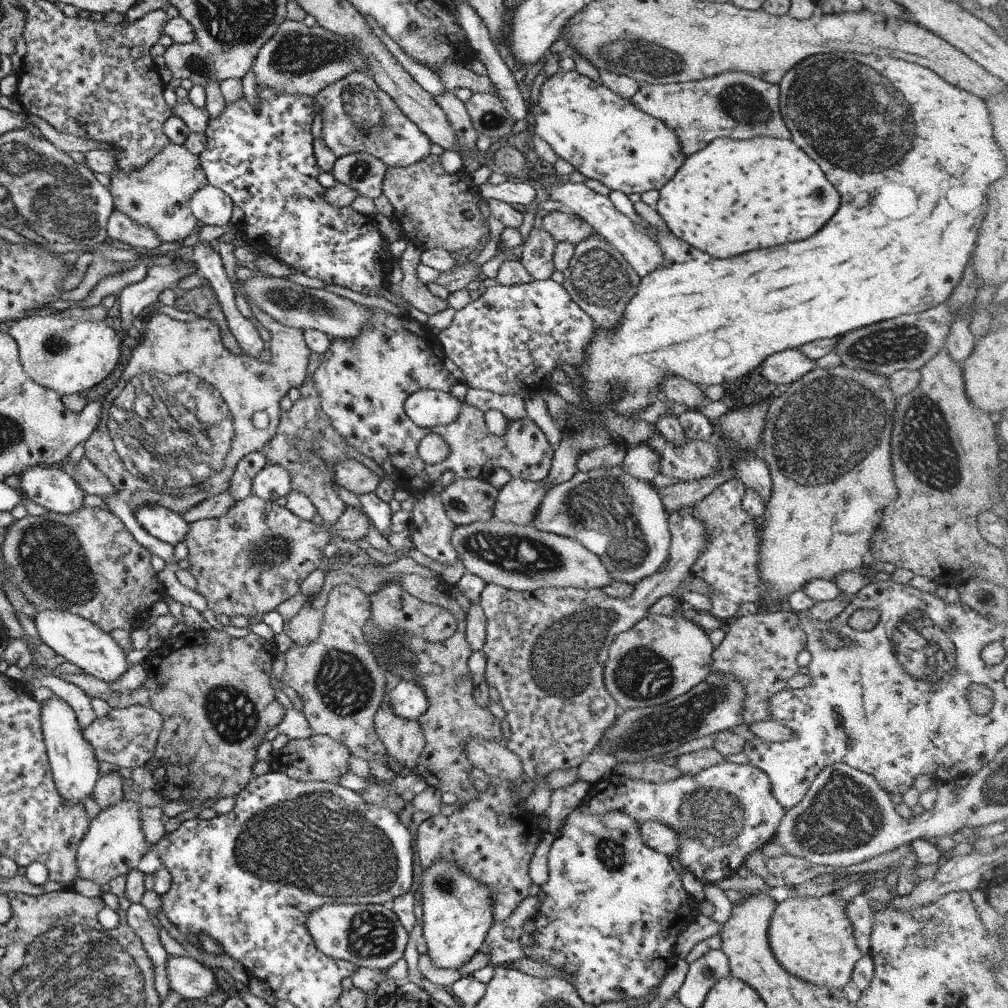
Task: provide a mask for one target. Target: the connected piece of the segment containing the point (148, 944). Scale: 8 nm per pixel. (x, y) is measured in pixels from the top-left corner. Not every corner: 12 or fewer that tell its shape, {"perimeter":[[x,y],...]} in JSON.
{"perimeter":[[139,903],[126,910],[129,928],[151,960],[155,993],[161,1002],[169,991],[168,955],[158,930]]}

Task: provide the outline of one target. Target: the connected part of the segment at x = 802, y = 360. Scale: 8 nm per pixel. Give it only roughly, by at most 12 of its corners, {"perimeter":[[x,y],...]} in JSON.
{"perimeter":[[786,349],[763,360],[771,384],[790,384],[815,369],[815,362]]}

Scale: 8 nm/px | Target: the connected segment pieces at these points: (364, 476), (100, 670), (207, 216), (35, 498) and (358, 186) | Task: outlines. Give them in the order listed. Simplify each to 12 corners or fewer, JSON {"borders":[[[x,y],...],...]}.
{"borders":[[[341,460],[334,483],[355,496],[380,478],[359,460]],[[35,612],[41,643],[109,684],[128,670],[125,650],[89,620]],[[208,183],[189,202],[203,225],[227,225],[232,201]],[[61,466],[18,475],[23,498],[58,514],[83,507]],[[368,153],[337,157],[330,173],[358,196],[382,194],[387,167]]]}

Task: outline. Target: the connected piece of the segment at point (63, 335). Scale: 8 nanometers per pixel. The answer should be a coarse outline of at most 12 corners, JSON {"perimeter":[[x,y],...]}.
{"perimeter":[[97,320],[13,322],[28,380],[59,396],[107,378],[119,336]]}

